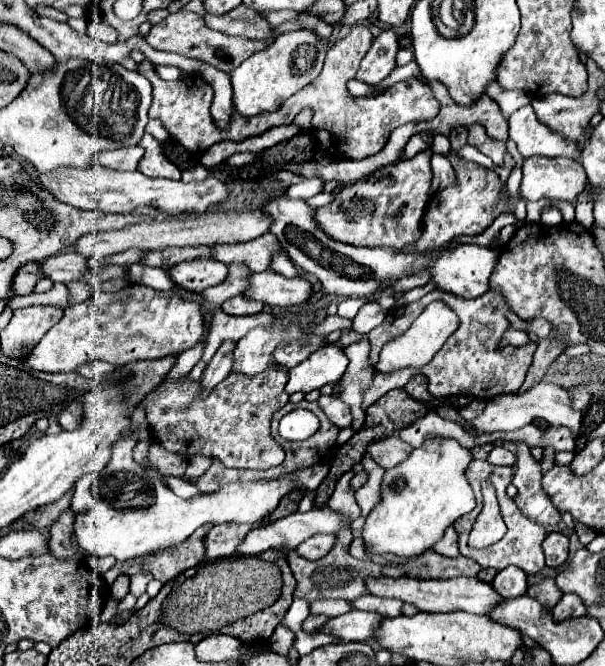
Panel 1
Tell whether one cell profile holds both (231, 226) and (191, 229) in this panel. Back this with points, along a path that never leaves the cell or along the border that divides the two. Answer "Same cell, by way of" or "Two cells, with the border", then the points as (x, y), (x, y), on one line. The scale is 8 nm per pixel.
Same cell, by way of (211, 233)

